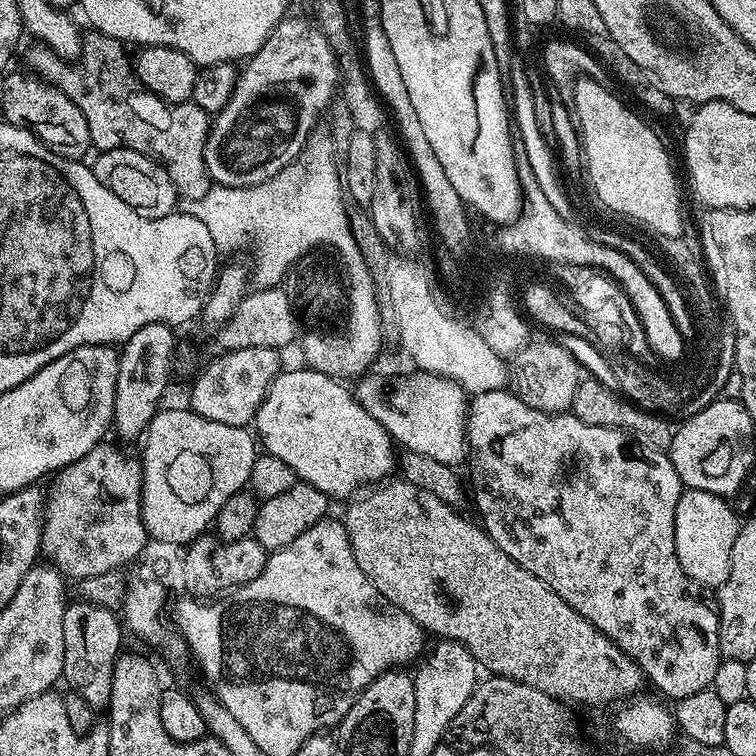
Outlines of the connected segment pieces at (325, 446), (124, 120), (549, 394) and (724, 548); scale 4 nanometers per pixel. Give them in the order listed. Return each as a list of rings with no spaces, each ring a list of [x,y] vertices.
[[[307,366],[299,367],[292,368],[289,372],[288,369],[282,370],[276,375],[262,406],[256,412],[254,432],[263,451],[274,458],[282,458],[282,462],[294,470],[297,481],[322,490],[322,494],[329,498],[351,497],[365,486],[387,481],[398,464],[398,452],[392,435],[378,422],[378,418],[366,414],[355,395],[349,389],[347,392],[344,389],[347,387],[336,377],[315,372]]]
[[[92,30],[89,33],[89,36],[87,33],[83,37],[80,55],[75,62],[60,59],[47,46],[36,42],[31,45],[33,48],[28,52],[29,65],[27,64],[27,67],[47,84],[53,84],[55,88],[62,90],[62,94],[66,94],[66,98],[70,98],[74,102],[74,106],[78,106],[78,110],[82,110],[82,114],[86,118],[86,126],[90,126],[93,149],[105,152],[115,148],[129,148],[138,154],[149,156],[164,167],[170,182],[185,201],[197,200],[205,196],[210,187],[204,161],[210,114],[191,102],[168,104],[150,90],[146,90],[140,79],[136,77],[129,49],[121,41],[104,36],[101,32]]]
[[[555,339],[536,340],[525,343],[511,357],[508,378],[511,391],[519,396],[522,402],[539,412],[564,414],[571,409],[574,402],[574,390],[578,390],[582,379],[582,369],[569,350]]]
[[[690,488],[681,491],[678,510],[674,510],[674,546],[678,562],[694,582],[708,590],[718,590],[726,578],[730,578],[734,542],[740,533],[742,520],[728,504],[731,503],[723,496]]]

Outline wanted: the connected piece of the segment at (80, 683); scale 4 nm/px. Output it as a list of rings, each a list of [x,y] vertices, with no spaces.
[[[77,599],[76,604],[69,603],[64,610],[64,617],[62,618],[62,646],[64,647],[64,675],[62,677],[63,683],[68,683],[67,687],[73,692],[77,692],[82,698],[86,698],[86,702],[94,710],[107,709],[110,702],[110,690],[112,689],[112,679],[114,678],[114,666],[116,659],[122,655],[122,648],[120,648],[120,630],[122,631],[122,620],[119,615],[111,608],[103,608],[97,604],[90,604],[87,600]]]

